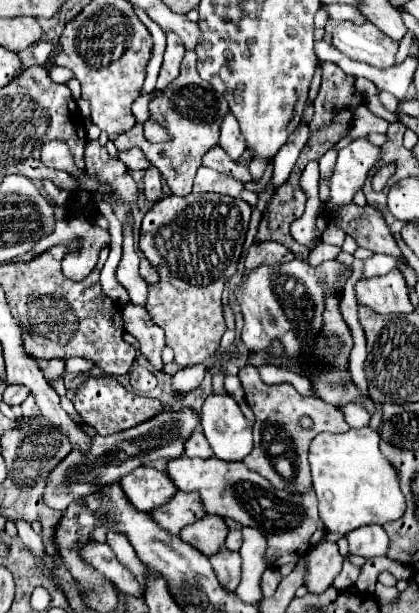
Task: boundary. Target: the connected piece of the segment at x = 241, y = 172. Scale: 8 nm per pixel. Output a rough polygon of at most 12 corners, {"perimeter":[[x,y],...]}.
{"perimeter":[[220,146],[204,156],[204,166],[250,182],[248,166],[232,160]]}

